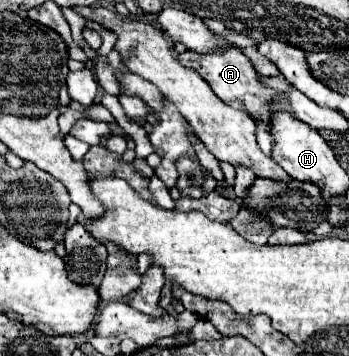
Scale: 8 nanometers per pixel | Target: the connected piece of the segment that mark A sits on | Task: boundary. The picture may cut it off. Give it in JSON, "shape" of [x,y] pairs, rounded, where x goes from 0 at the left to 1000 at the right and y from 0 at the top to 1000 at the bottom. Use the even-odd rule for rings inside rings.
{"shape":[[[659,135],[642,152],[527,146],[527,152],[510,152],[504,163],[516,169],[521,185],[562,197],[602,236],[602,247],[619,258],[619,270],[636,287],[648,287],[648,292],[693,309],[693,315],[711,315],[728,337],[756,343],[762,360],[774,365],[774,326],[785,326],[785,303],[774,303],[774,287],[785,287],[797,275],[797,258],[751,236],[745,213],[728,208],[734,197],[728,197],[722,174],[693,152],[693,140]]]}

